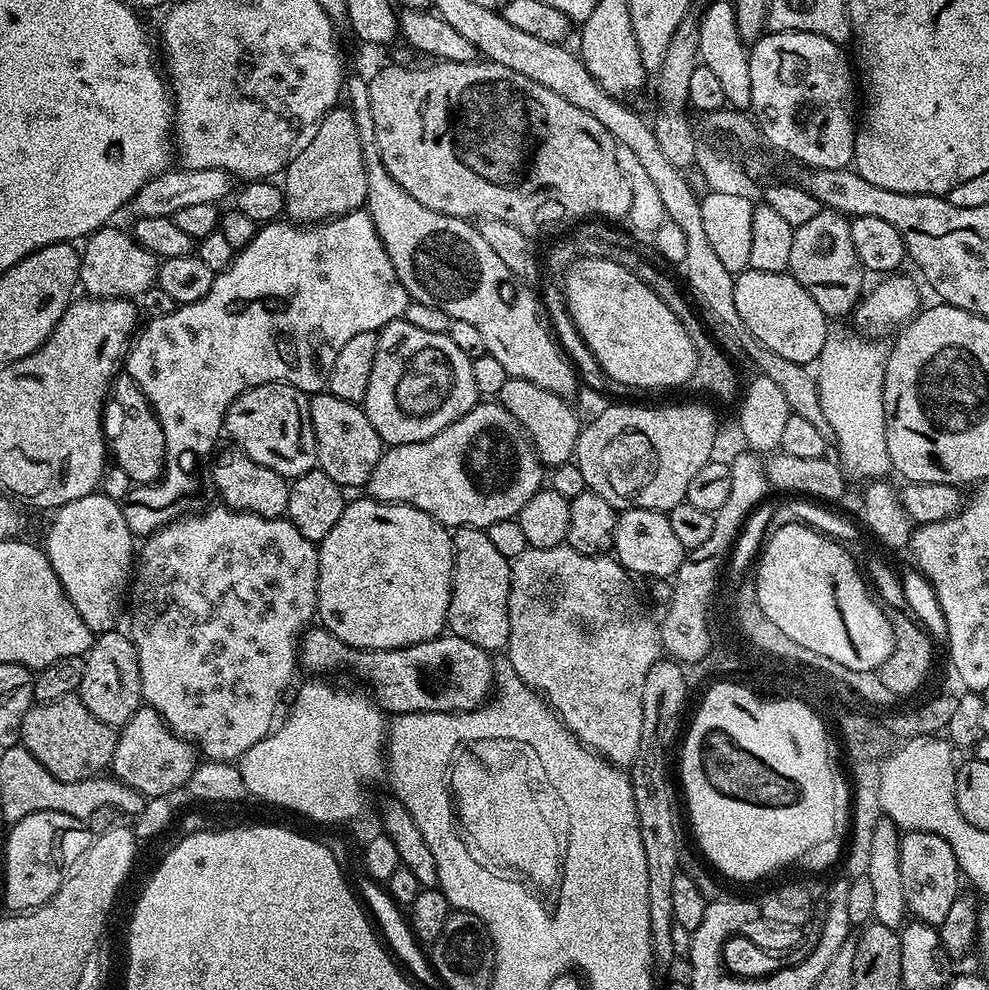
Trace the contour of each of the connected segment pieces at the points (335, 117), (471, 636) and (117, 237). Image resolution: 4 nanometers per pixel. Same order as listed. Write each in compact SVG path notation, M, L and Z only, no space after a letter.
M337 106L323 117L289 161L282 176L282 187L285 215L293 223L323 223L359 211L365 205L367 168L351 109Z
M458 528L455 529L452 536L452 597L450 598L450 606L448 607L447 631L458 638L466 638L466 642L474 642L474 646L478 646L483 652L496 654L496 651L507 649L508 639L510 638L510 614L508 613L508 599L510 598L510 574L512 573L512 565L499 550L493 546L488 537L487 531L483 528Z
M105 225L85 239L80 252L79 287L85 288L88 296L115 300L140 298L148 288L157 283L158 257L150 250L142 248L129 231L122 231L113 226Z

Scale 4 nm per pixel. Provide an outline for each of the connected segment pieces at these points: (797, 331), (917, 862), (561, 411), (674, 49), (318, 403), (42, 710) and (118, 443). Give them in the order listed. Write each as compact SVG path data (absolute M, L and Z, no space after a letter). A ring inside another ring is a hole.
M753 268L739 273L735 281L736 316L748 327L747 335L770 346L774 354L790 358L790 362L811 365L819 361L830 331L830 320L818 302L810 298L807 288L802 287L788 272L763 272Z
M904 832L900 838L900 861L902 862L902 890L906 890L906 902L908 903L908 911L913 917L922 922L933 926L939 926L942 918L946 918L946 914L950 911L950 906L954 906L956 897L961 895L960 880L962 884L962 873L958 862L954 858L954 850L950 848L950 842L946 842L946 838L942 838L938 834L930 834L929 832Z
M508 379L506 386L502 386L498 403L510 414L514 414L517 425L527 432L528 439L536 448L541 464L555 466L569 463L575 457L576 443L580 437L582 420L576 417L565 397L554 394L550 390L542 390L534 382Z
M689 14L674 30L670 38L669 48L656 77L656 92L660 95L660 113L654 121L654 129L659 145L670 158L670 162L678 169L688 170L695 165L695 150L698 139L692 133L692 124L688 121L690 94L690 74L694 74L697 63L700 60L700 21L695 15Z
M321 390L309 399L310 422L314 426L316 439L316 463L319 471L325 472L334 482L345 490L367 485L374 466L378 466L380 456L385 450L378 430L370 422L359 404L342 402L334 393Z
M73 694L33 703L26 718L22 718L20 744L30 750L54 778L62 778L62 782L82 782L101 775L111 765L117 735L113 725L94 718L79 695Z
M120 374L113 379L108 389L108 399L104 402L104 434L110 441L110 456L115 467L126 470L133 485L151 486L164 474L164 459L166 454L166 434L162 434L160 419L150 406L146 394L126 374Z

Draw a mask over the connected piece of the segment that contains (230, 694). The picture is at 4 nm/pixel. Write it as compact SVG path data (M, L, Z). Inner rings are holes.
M219 506L208 508L201 516L185 514L179 520L159 528L139 545L134 575L130 580L130 608L132 604L132 632L130 639L138 654L138 670L142 678L142 700L145 705L158 710L168 727L198 749L204 760L239 761L244 752L273 731L272 719L280 704L280 695L288 688L292 675L298 669L298 638L313 623L316 611L318 586L317 545L310 538L302 538L292 521L287 518L262 518L258 514L236 512L233 508Z

